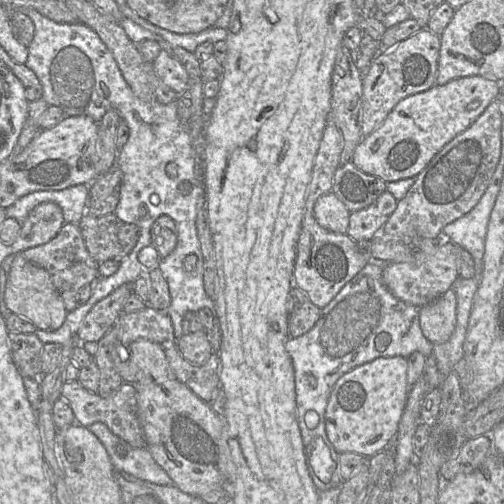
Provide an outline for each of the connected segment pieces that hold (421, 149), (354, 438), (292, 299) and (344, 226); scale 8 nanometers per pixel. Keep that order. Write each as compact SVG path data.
M477 75L456 78L444 85L435 84L428 90L410 95L399 101L385 120L361 140L353 152L352 162L361 171L384 182L416 177L443 146L474 123L498 95L498 82Z
M379 357L354 368L337 380L326 407L325 430L339 454L354 452L371 458L397 437L409 392L407 374L407 358Z
M292 285L287 298L288 333L299 337L308 332L320 316L321 309L312 303L307 293Z
M333 191L317 198L313 213L316 221L323 228L347 234L350 211Z

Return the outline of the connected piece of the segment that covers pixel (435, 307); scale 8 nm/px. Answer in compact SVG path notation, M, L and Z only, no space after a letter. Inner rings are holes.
M453 288L434 302L420 308L420 328L433 344L448 341L456 326L457 299Z

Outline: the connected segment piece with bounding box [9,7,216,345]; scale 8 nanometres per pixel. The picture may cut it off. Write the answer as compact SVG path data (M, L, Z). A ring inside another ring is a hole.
M31 7L9 9L11 12L15 10L23 12L34 24L34 36L27 47L28 57L25 65L35 73L40 81L43 91L41 99L44 100L48 106L57 106L61 108L64 117L85 115L89 116L97 123L107 111L115 110L120 120L126 122L129 128L129 137L126 144L118 152L116 160L116 164L122 171L122 180L118 187L119 202L115 209L115 214L122 221L134 224L138 228L138 241L133 250L119 262L119 268L114 274L98 278L89 300L68 312L63 325L59 329L46 331L37 328L34 334L43 344L66 344L70 339L76 337L76 333L85 316L98 301L108 296L123 284L132 284L141 275L146 275L144 265L138 259L138 254L143 248L151 246L152 244L151 227L154 221L161 215L167 215L175 222L177 228L177 244L175 249L168 256L160 258L159 268L169 286L171 303L168 308L168 315L173 324L175 337L178 339L184 334L182 321L188 311L196 312L201 308L207 307L212 313L216 313L216 309L215 301L207 295L204 289L204 258L196 228L197 213L206 205L206 190L203 176L199 175L199 167L195 159L192 136L178 118L177 102L173 101L168 104L162 104L157 100L145 102L135 96L125 81L110 50L102 42L98 34L85 24L80 22L56 23ZM168 163L176 163L178 165L177 177L171 178L167 175L166 165ZM183 181L190 182L191 186L186 187L186 189L180 189L180 183ZM189 254L194 254L197 257L196 266L194 270L190 272L184 269L185 257Z

